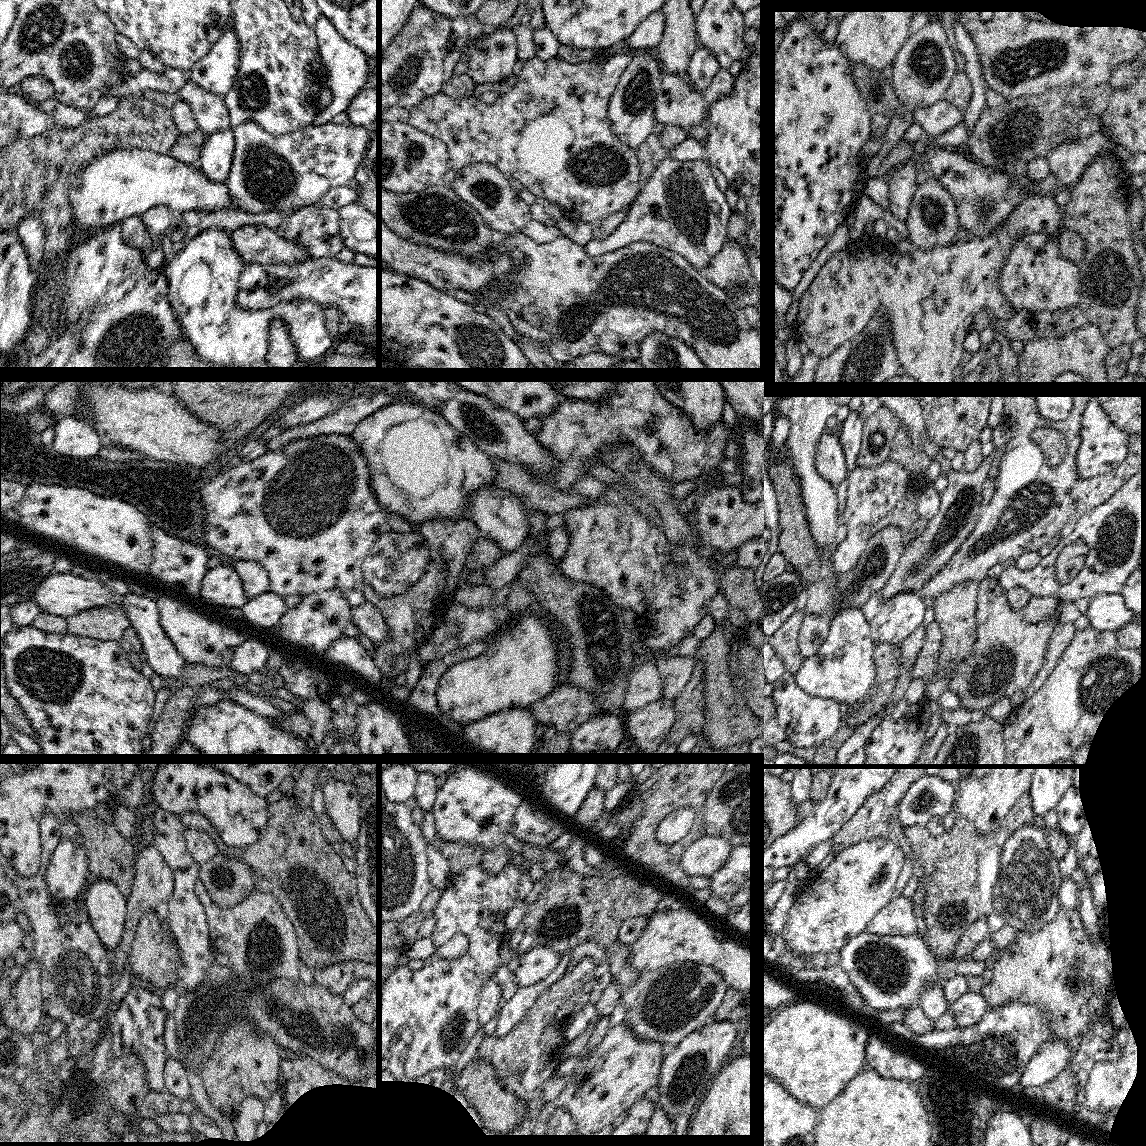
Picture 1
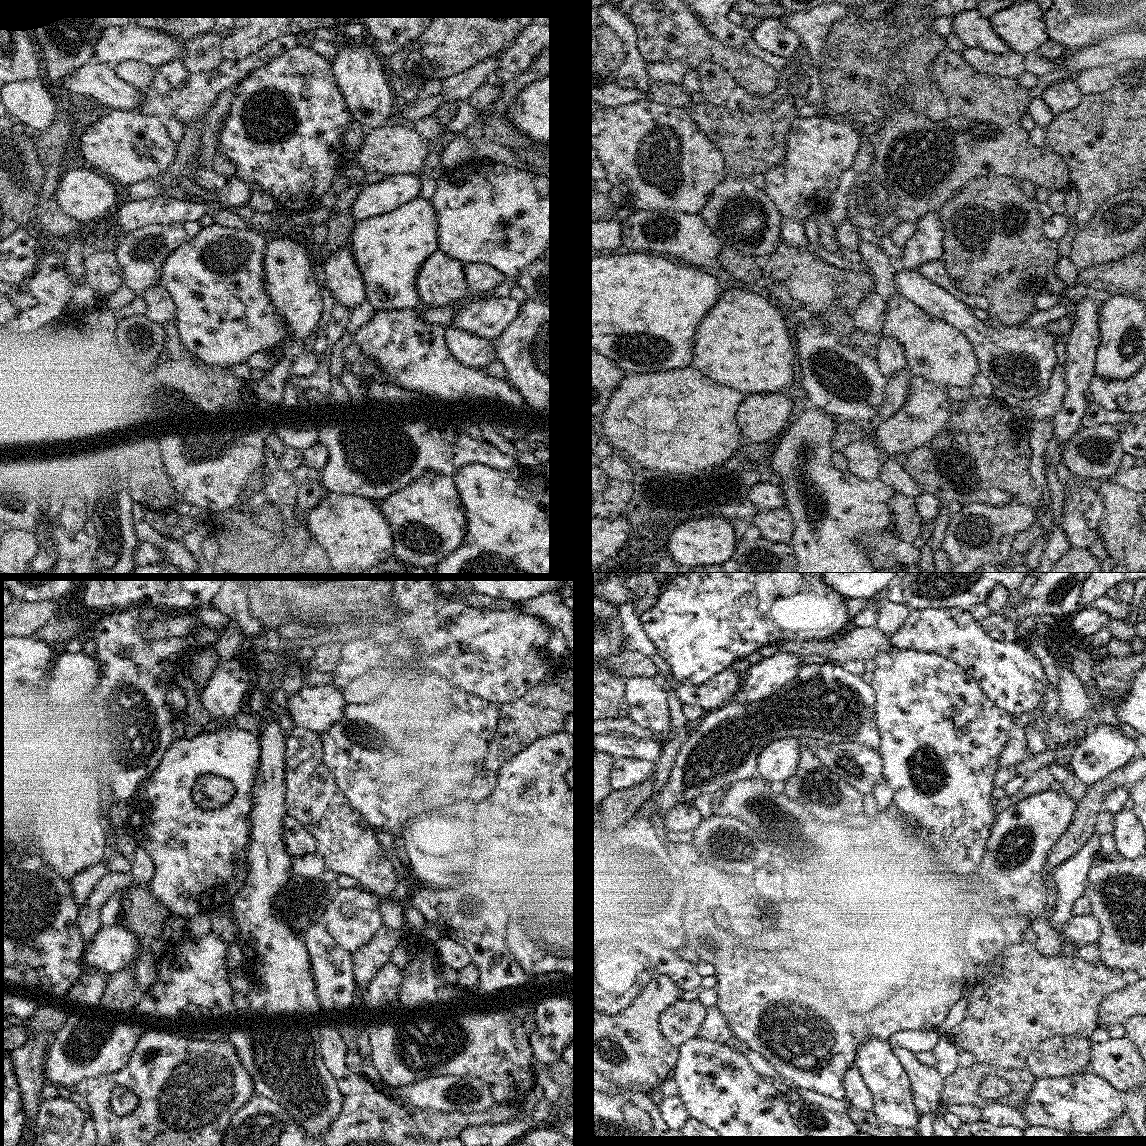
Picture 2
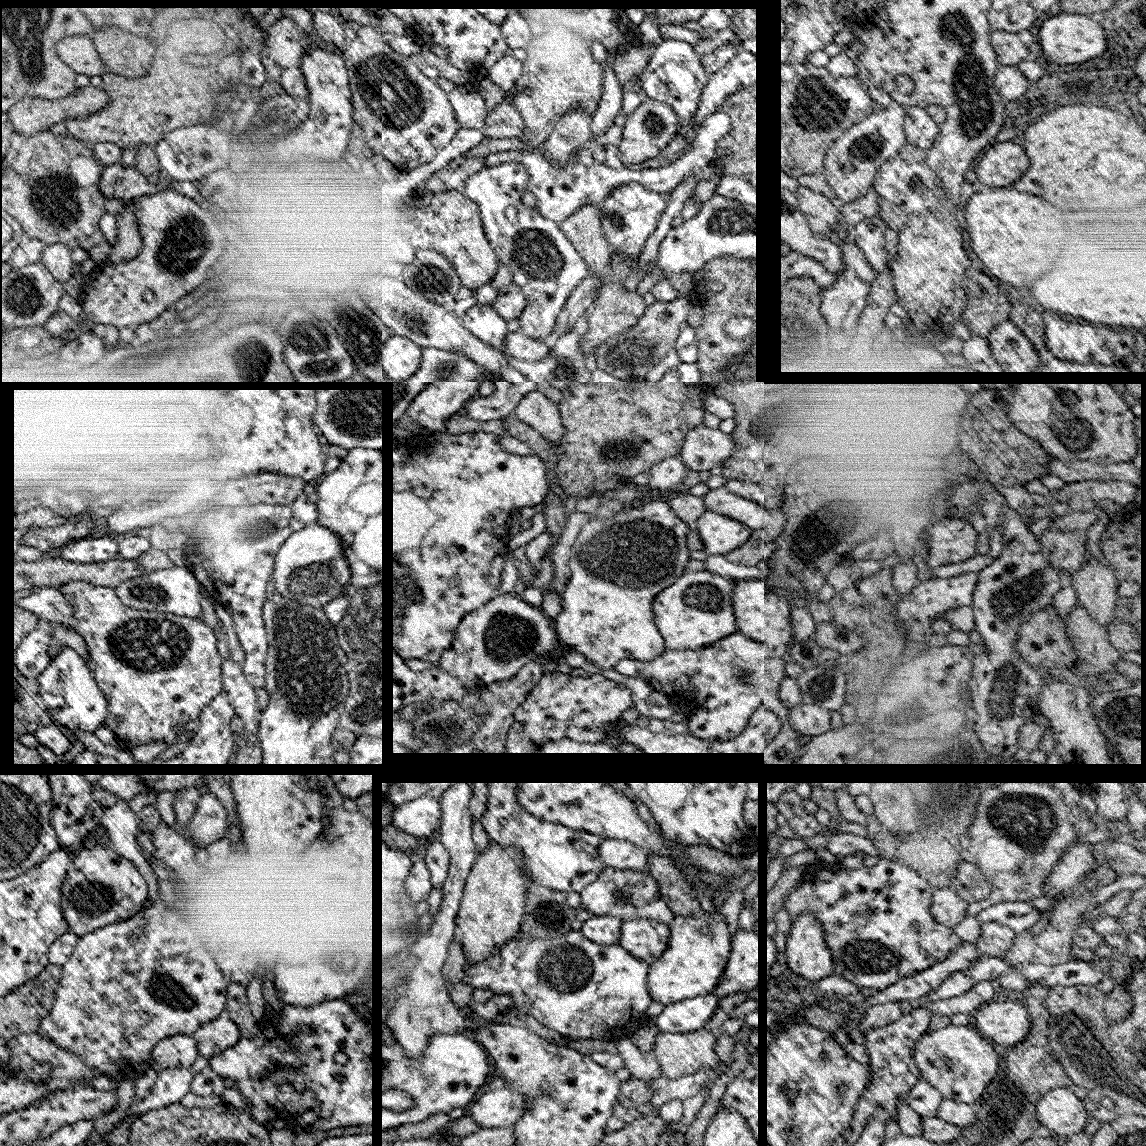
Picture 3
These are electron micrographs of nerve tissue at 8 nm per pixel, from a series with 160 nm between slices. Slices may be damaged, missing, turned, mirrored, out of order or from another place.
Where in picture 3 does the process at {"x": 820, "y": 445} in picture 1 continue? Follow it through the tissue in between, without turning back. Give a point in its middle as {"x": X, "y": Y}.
{"x": 399, "y": 359}

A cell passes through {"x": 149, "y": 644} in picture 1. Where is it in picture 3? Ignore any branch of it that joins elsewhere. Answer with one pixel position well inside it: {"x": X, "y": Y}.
{"x": 692, "y": 1013}

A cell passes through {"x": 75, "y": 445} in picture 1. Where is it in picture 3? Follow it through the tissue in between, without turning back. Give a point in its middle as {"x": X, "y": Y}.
{"x": 286, "y": 1072}

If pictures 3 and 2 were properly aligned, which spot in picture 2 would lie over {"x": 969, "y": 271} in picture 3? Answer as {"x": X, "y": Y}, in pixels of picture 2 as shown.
{"x": 799, "y": 302}

